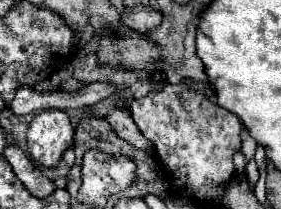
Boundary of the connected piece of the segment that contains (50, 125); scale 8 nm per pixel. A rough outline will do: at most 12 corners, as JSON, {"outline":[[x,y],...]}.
{"outline":[[38,113],[28,127],[34,163],[56,167],[72,145],[68,113]]}

